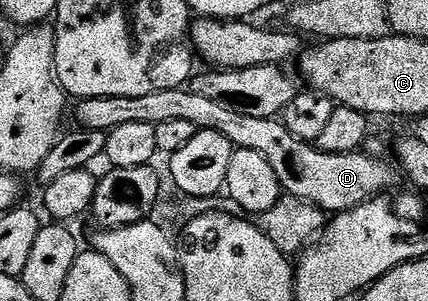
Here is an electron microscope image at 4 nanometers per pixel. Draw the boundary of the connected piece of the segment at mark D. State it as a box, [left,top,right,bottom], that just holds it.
[76,88,396,214]

